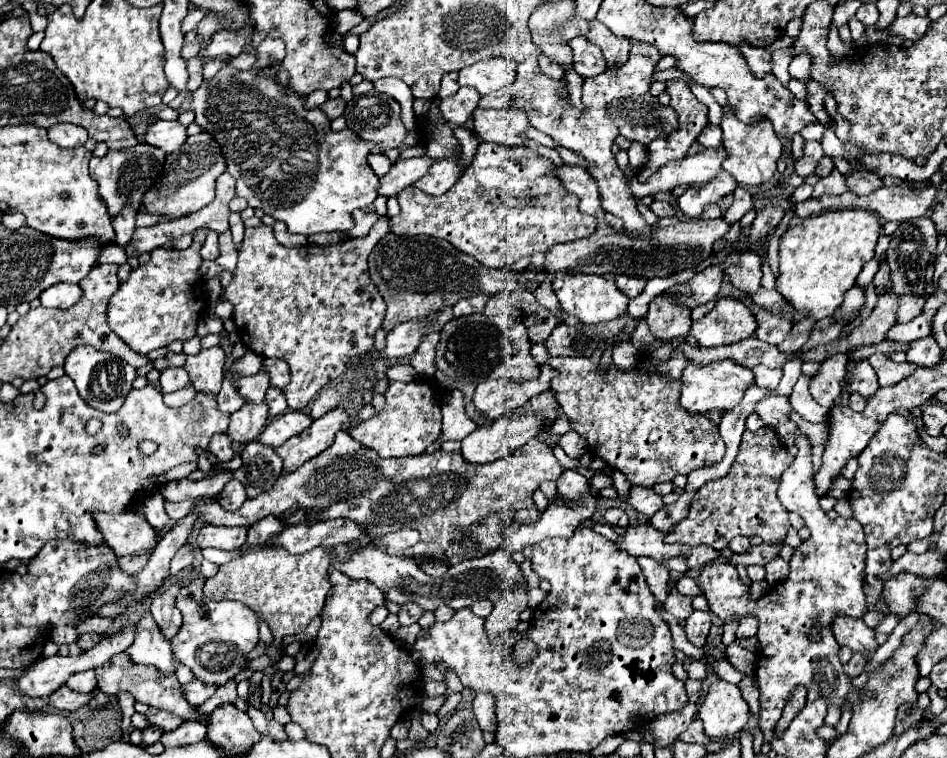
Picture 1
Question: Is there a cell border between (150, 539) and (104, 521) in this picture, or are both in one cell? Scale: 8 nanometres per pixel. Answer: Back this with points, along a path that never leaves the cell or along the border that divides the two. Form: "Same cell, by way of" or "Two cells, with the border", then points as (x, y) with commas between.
Same cell, by way of (125, 528)

